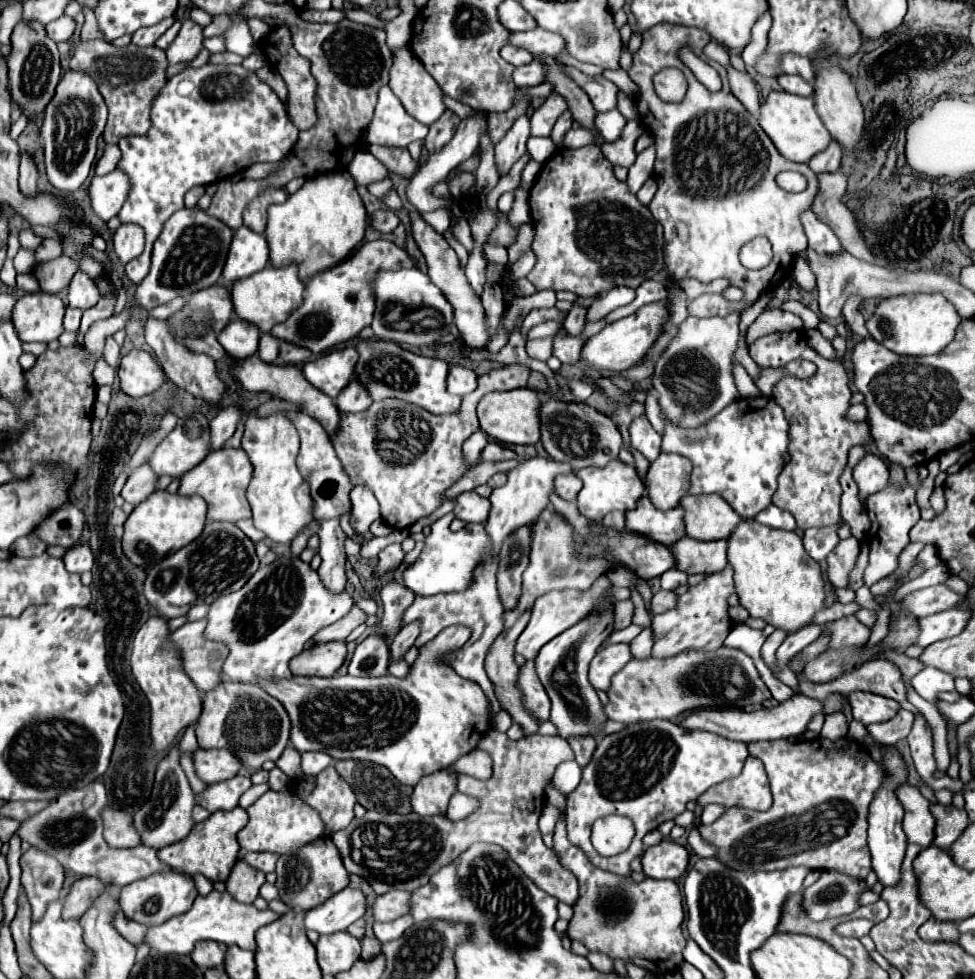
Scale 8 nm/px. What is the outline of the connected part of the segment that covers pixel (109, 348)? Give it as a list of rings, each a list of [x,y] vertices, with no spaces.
[[[109,337],[109,339],[107,339],[107,343],[105,343],[103,359],[105,359],[113,369],[117,369],[117,367],[119,367],[119,361],[121,361],[121,347],[113,341],[113,337]]]

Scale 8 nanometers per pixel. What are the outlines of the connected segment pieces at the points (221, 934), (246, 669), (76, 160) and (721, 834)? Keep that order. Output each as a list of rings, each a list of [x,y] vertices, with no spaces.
[[[211,891],[205,897],[199,895],[187,913],[171,917],[169,921],[161,925],[149,927],[143,943],[147,943],[151,951],[161,953],[161,955],[173,955],[173,953],[189,955],[197,941],[207,941],[207,939],[223,943],[223,945],[237,945],[241,949],[255,949],[255,931],[263,925],[269,925],[277,917],[279,915],[273,913],[271,909],[259,911],[253,905],[237,903],[229,893]]]
[[[279,557],[271,565],[263,565],[237,593],[229,593],[213,601],[207,613],[207,629],[203,635],[209,641],[219,641],[227,645],[229,655],[223,663],[223,673],[227,677],[233,677],[233,681],[253,683],[257,679],[269,679],[269,677],[291,677],[289,661],[303,651],[305,643],[319,629],[341,619],[351,607],[353,607],[351,595],[347,591],[329,593],[321,583],[319,573],[313,571],[309,563],[303,563],[301,559]]]
[[[67,71],[59,81],[41,125],[41,141],[45,151],[45,171],[49,183],[61,193],[75,193],[87,179],[95,161],[97,139],[105,129],[107,107],[97,85],[83,71]]]
[[[817,737],[811,743],[791,743],[789,739],[755,741],[749,743],[749,755],[761,759],[767,775],[771,775],[773,805],[765,813],[731,807],[715,823],[699,825],[701,837],[719,847],[717,859],[731,869],[743,871],[775,871],[803,865],[811,871],[839,871],[849,877],[865,879],[871,871],[871,855],[867,849],[867,813],[875,791],[885,779],[883,769],[871,759],[869,751],[849,737],[837,741]]]

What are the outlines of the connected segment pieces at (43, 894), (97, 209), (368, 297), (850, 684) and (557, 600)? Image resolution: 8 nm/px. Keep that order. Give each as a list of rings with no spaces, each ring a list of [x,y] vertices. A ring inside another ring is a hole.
[[[29,849],[21,855],[21,885],[33,909],[33,921],[45,913],[49,901],[59,897],[65,871],[61,863],[37,849]]]
[[[119,169],[103,177],[93,177],[89,187],[93,213],[101,221],[109,221],[119,213],[127,193],[129,193],[129,179]]]
[[[385,239],[363,243],[351,257],[347,257],[339,265],[311,277],[305,287],[303,305],[293,311],[287,321],[275,325],[271,329],[271,335],[281,341],[305,347],[315,355],[357,337],[357,333],[363,327],[369,327],[373,321],[375,295],[369,289],[369,281],[375,277],[377,269],[381,271],[403,267],[415,267],[415,259],[405,249]]]
[[[873,657],[867,663],[863,663],[859,669],[853,669],[849,677],[845,677],[843,693],[853,691],[869,691],[875,695],[883,695],[895,701],[905,701],[905,685],[901,681],[901,671],[883,657]]]
[[[601,575],[595,583],[593,583],[593,589],[587,589],[587,591],[575,591],[575,589],[565,589],[565,591],[549,591],[545,595],[541,595],[533,609],[531,609],[531,619],[529,619],[529,625],[525,627],[525,631],[521,633],[521,637],[517,639],[517,645],[515,645],[515,653],[523,655],[525,659],[535,659],[539,649],[551,641],[555,635],[563,633],[565,629],[569,629],[571,625],[575,625],[577,621],[581,621],[593,607],[595,603],[599,601],[599,597],[605,593],[605,589],[609,587],[609,579],[605,575]]]

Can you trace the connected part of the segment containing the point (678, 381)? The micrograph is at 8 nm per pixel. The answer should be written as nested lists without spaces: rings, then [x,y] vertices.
[[[729,313],[727,317],[713,319],[685,319],[677,337],[655,363],[653,387],[659,391],[663,417],[679,427],[699,427],[723,411],[731,401],[739,399],[739,391],[731,375],[737,339],[739,313]]]

